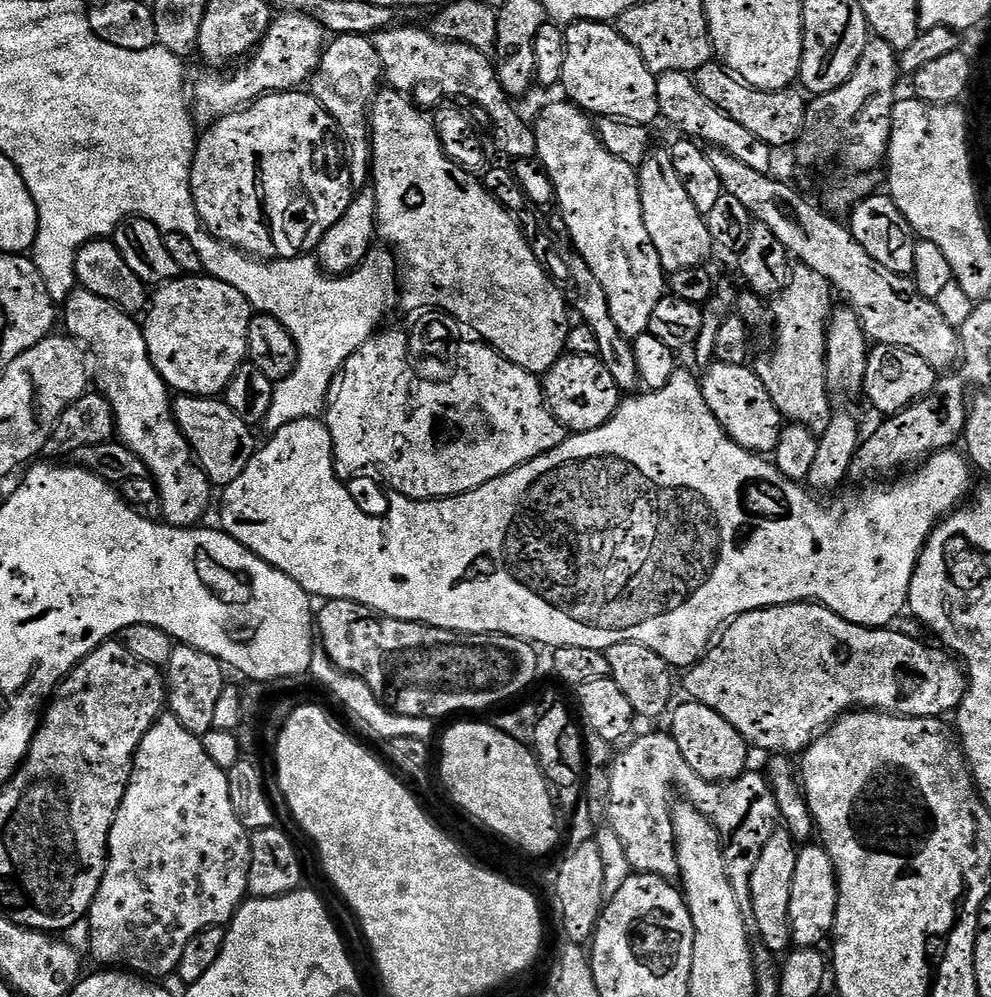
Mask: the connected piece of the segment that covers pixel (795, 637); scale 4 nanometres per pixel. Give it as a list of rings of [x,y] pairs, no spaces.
[[[815,602],[779,604],[731,621],[703,658],[683,673],[684,688],[691,699],[722,714],[753,749],[761,748],[767,754],[800,754],[845,712],[875,710],[890,716],[933,718],[943,717],[943,712],[955,713],[968,689],[968,677],[947,651],[926,645],[924,640],[906,638],[891,627],[863,628],[846,622]]]

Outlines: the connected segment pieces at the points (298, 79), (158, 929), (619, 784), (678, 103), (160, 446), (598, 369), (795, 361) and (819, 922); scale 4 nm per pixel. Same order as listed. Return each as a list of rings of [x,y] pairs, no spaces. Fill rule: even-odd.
[[[284,12],[273,19],[270,30],[256,51],[239,65],[236,73],[208,70],[190,88],[190,111],[200,126],[217,124],[224,116],[238,112],[271,92],[291,92],[307,85],[320,64],[326,47],[323,25],[303,12]]]
[[[161,714],[156,723],[150,726],[150,730],[142,738],[142,742],[136,751],[132,777],[126,786],[126,794],[122,798],[122,806],[118,806],[118,814],[114,818],[114,826],[110,830],[108,839],[108,865],[104,871],[102,882],[98,886],[98,894],[90,906],[86,917],[90,926],[90,939],[88,948],[92,956],[100,966],[115,966],[120,970],[127,970],[135,975],[145,978],[163,978],[173,975],[182,958],[182,950],[194,934],[198,934],[207,928],[219,928],[232,923],[232,917],[236,915],[241,904],[248,896],[248,871],[250,870],[250,833],[247,828],[238,822],[238,814],[234,814],[234,802],[230,802],[230,786],[228,785],[228,773],[223,768],[214,766],[210,762],[210,754],[206,754],[204,741],[199,736],[190,734],[178,718],[171,714]]]
[[[667,731],[664,732],[648,732],[645,736],[637,738],[633,744],[625,743],[624,749],[615,753],[612,766],[610,769],[610,794],[608,795],[608,815],[606,817],[607,827],[614,830],[614,834],[618,836],[622,842],[622,850],[626,852],[626,862],[632,867],[633,873],[645,872],[646,874],[654,874],[655,876],[663,876],[665,878],[679,877],[680,867],[676,864],[676,835],[674,834],[674,822],[672,821],[673,801],[668,801],[672,796],[672,791],[675,790],[676,784],[685,792],[687,803],[692,804],[700,811],[701,815],[705,816],[708,821],[720,832],[720,842],[724,846],[724,861],[726,862],[726,874],[730,878],[730,886],[734,888],[734,894],[738,898],[741,906],[747,905],[752,899],[750,894],[750,878],[754,874],[754,862],[758,862],[758,854],[762,854],[762,846],[766,846],[766,842],[776,833],[778,825],[781,823],[780,811],[778,810],[778,802],[772,793],[772,787],[768,784],[767,775],[760,776],[755,770],[749,770],[744,775],[734,778],[733,780],[724,780],[720,784],[715,784],[709,780],[698,778],[698,774],[694,774],[694,770],[690,770],[690,766],[686,766],[686,762],[682,758],[682,754],[678,754],[678,742],[674,742],[674,738]]]
[[[661,72],[657,75],[656,85],[658,86],[660,116],[668,119],[680,131],[680,134],[697,142],[703,141],[705,145],[712,148],[721,148],[726,154],[738,158],[738,162],[750,166],[753,170],[767,173],[773,171],[774,149],[766,142],[762,142],[762,138],[754,138],[754,134],[750,134],[750,130],[738,126],[738,122],[734,122],[734,118],[726,118],[726,114],[722,114],[722,110],[718,110],[718,106],[706,102],[706,98],[702,98],[702,94],[698,94],[696,81],[689,73]]]
[[[77,287],[70,294],[70,298],[62,305],[62,324],[65,324],[67,335],[77,339],[90,349],[94,357],[94,364],[100,367],[100,373],[95,373],[94,384],[103,396],[110,402],[116,418],[116,436],[121,444],[125,444],[142,462],[146,462],[148,475],[156,482],[156,489],[160,495],[160,505],[164,511],[163,519],[173,524],[175,528],[190,528],[201,523],[204,511],[212,500],[213,485],[208,482],[208,475],[202,471],[192,455],[192,447],[182,434],[172,412],[174,403],[170,395],[168,383],[158,374],[154,362],[148,353],[144,329],[136,324],[129,313],[114,307],[106,298],[98,298],[98,294],[90,294],[90,290]]]
[[[565,354],[550,371],[543,373],[542,387],[544,390],[544,402],[548,405],[549,412],[556,417],[556,420],[569,433],[589,432],[598,430],[620,409],[622,393],[610,375],[610,370],[602,363],[599,356],[573,356]]]
[[[797,263],[786,290],[770,304],[770,320],[776,323],[776,345],[769,356],[754,364],[756,376],[766,386],[774,406],[785,421],[801,424],[819,438],[834,411],[828,386],[828,317],[834,307],[834,289],[822,274]]]
[[[812,842],[801,847],[796,853],[794,866],[794,886],[790,886],[790,930],[792,943],[798,948],[814,948],[831,937],[832,927],[836,921],[836,871],[826,849],[819,843]]]

